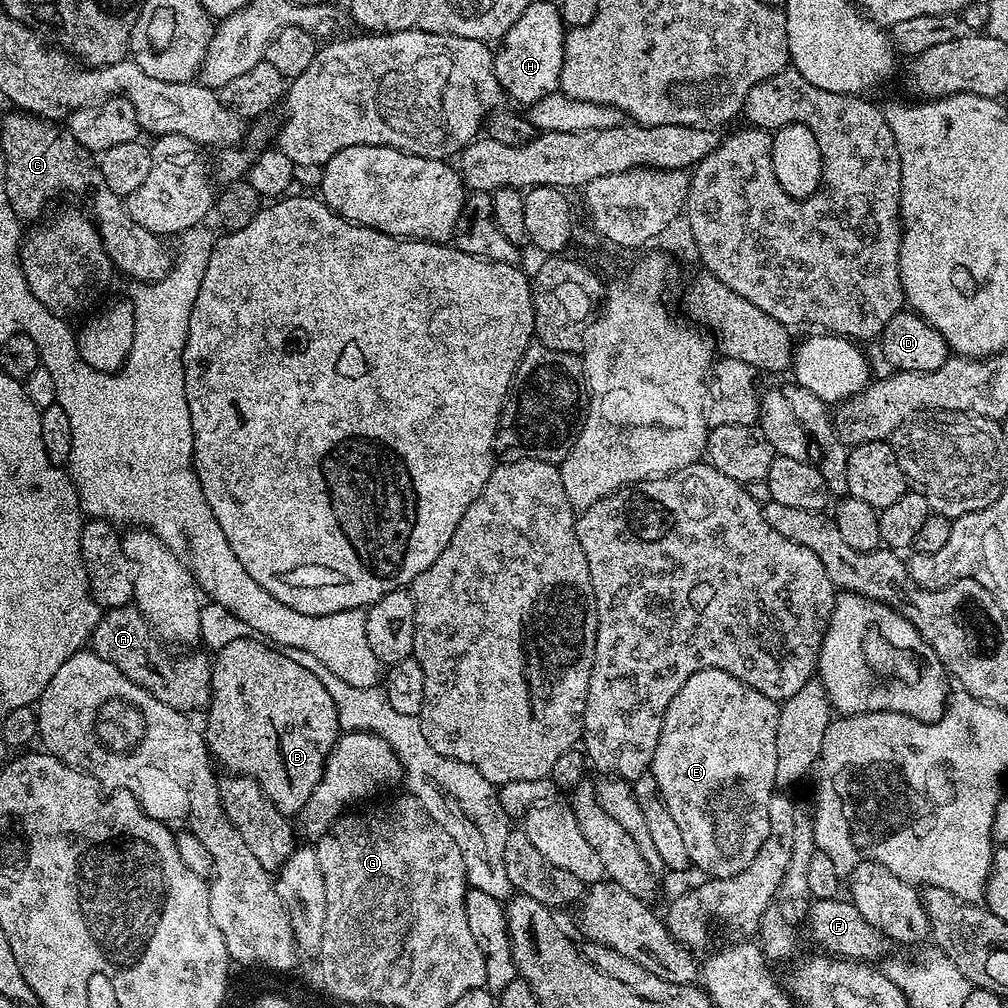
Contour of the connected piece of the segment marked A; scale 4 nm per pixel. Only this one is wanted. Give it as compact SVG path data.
M125 606L109 608L101 615L98 626L94 626L92 631L90 648L98 654L98 658L106 658L106 662L118 666L118 670L122 670L130 682L154 694L158 702L166 702L166 706L185 714L192 714L195 708L203 709L212 694L212 665L209 657L196 652L189 660L176 660L172 664L159 643L161 641L139 610L135 606Z

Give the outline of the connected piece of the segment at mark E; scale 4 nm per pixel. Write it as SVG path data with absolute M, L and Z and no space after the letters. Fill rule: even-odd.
M707 668L701 672L690 674L690 678L686 678L682 690L678 690L678 694L674 694L674 702L670 702L670 706L666 710L662 722L662 734L658 738L658 746L654 750L650 774L658 782L660 793L670 810L671 816L674 817L674 822L678 822L678 831L682 833L682 839L686 841L686 850L691 867L693 869L695 867L701 868L705 872L703 874L705 877L730 878L740 871L746 870L750 866L750 862L754 860L758 850L761 849L762 842L766 841L770 823L767 807L776 788L775 767L778 765L778 754L782 751L781 745L776 745L776 739L781 739L782 736L778 726L779 713L780 704L777 701L766 698L766 694L746 686L738 678L734 678L717 668Z

